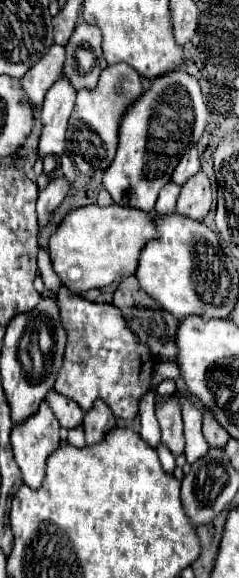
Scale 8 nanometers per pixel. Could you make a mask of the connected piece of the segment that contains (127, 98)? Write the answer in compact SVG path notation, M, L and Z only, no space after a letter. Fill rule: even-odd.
M123 63L107 67L101 73L101 79L93 91L85 89L77 93L77 101L67 127L67 153L81 173L91 171L91 167L105 171L111 165L119 143L119 121L123 113L129 109L129 105L137 101L141 95L143 85L139 73L135 73L135 69ZM115 85L123 85L123 93L115 93Z

